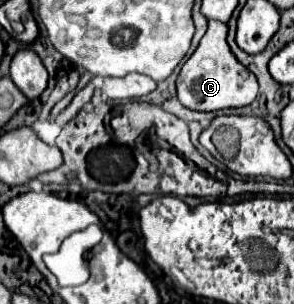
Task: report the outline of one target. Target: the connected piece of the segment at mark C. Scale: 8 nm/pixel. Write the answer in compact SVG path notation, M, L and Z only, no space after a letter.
M209 20L205 36L201 38L197 50L183 64L175 86L179 102L189 110L197 112L215 112L225 108L247 106L257 96L255 76L233 56L227 44L227 26L217 20Z

